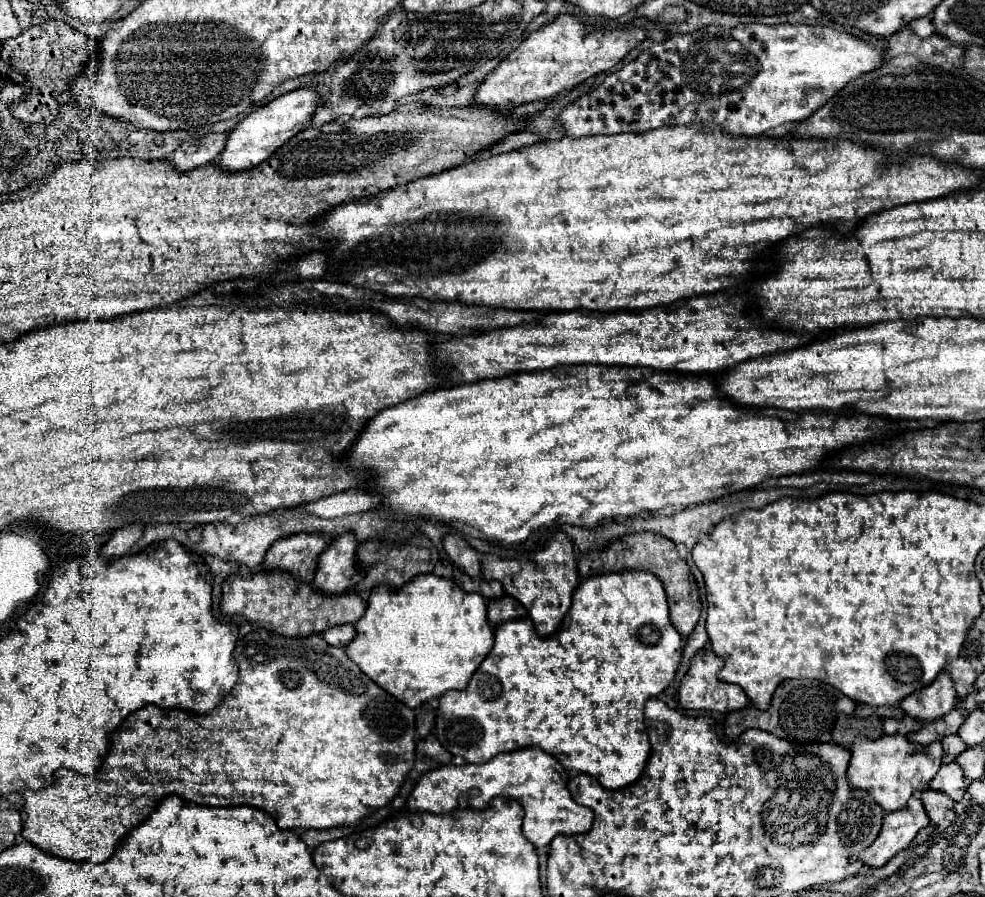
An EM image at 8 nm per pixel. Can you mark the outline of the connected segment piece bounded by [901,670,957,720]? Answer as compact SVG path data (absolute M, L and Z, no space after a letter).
M943 670L935 682L931 682L927 688L903 698L901 708L905 714L919 718L919 720L937 720L953 710L957 702L957 694L951 682L951 676Z

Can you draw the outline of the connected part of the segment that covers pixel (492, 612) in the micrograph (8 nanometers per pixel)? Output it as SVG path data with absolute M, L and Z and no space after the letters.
M501 596L501 598L489 600L487 604L487 618L489 618L489 624L493 626L515 618L525 618L525 616L527 616L527 610L511 596Z

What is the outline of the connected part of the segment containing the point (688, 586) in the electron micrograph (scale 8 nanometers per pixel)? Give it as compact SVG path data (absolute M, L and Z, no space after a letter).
M637 532L637 534L625 534L619 538L613 538L609 542L609 546L601 552L589 552L589 554L581 554L579 556L579 578L591 578L597 574L605 574L605 572L621 572L621 570L649 570L653 572L665 586L667 592L667 600L669 600L669 610L673 610L671 622L677 626L677 630L683 636L689 636L699 620L701 614L701 600L699 600L699 590L697 590L697 582L687 566L687 562L679 556L677 546L661 536L661 534L653 534L653 532Z

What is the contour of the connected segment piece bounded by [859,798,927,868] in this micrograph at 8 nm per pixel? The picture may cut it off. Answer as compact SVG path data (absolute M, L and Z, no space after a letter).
M911 798L903 810L887 814L879 838L859 854L859 860L871 868L885 866L897 852L905 850L919 830L927 826L927 812L921 800Z

